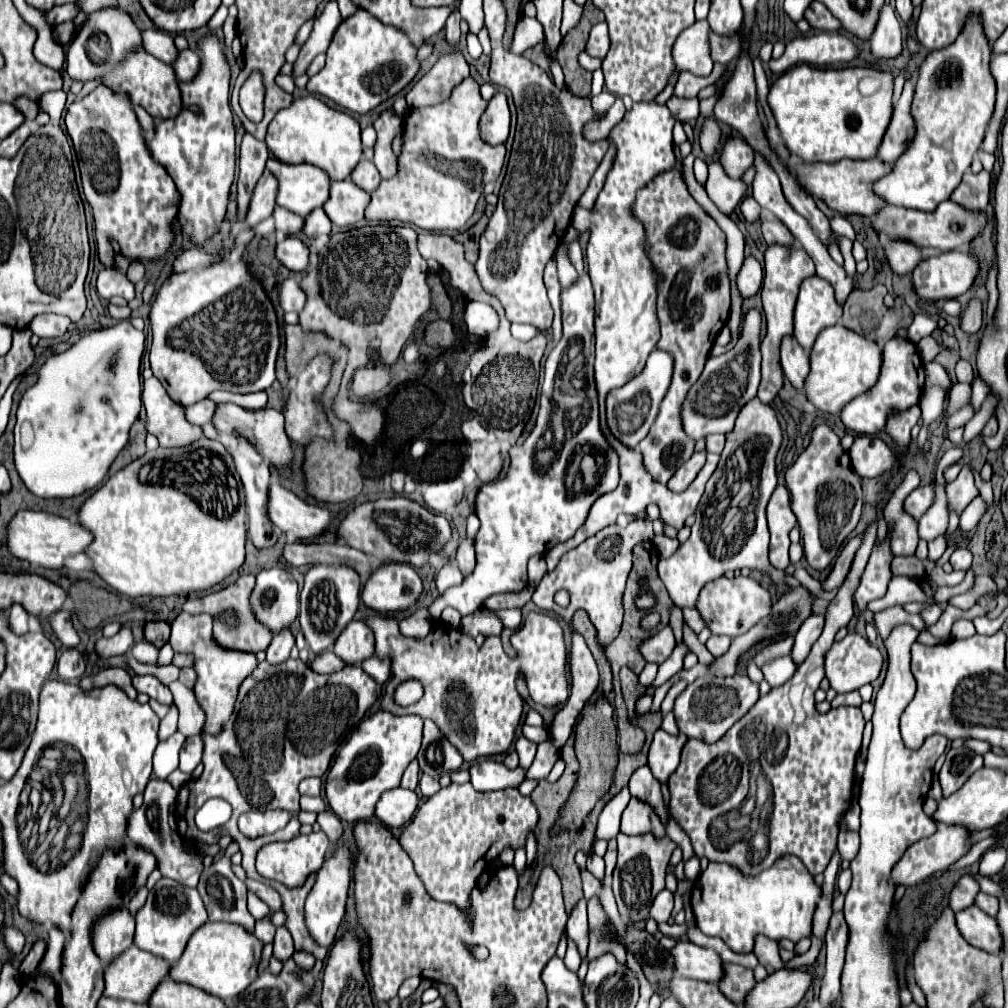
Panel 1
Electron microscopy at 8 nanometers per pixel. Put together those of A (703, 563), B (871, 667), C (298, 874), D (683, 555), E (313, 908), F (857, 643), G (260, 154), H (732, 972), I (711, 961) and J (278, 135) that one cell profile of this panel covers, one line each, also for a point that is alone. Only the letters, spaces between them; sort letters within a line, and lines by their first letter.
A D
B F
C
E
G
H
I
J

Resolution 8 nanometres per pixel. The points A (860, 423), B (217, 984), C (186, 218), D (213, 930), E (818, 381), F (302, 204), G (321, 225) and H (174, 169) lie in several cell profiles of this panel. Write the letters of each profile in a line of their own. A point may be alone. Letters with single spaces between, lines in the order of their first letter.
A
B D
C H
E
F
G

